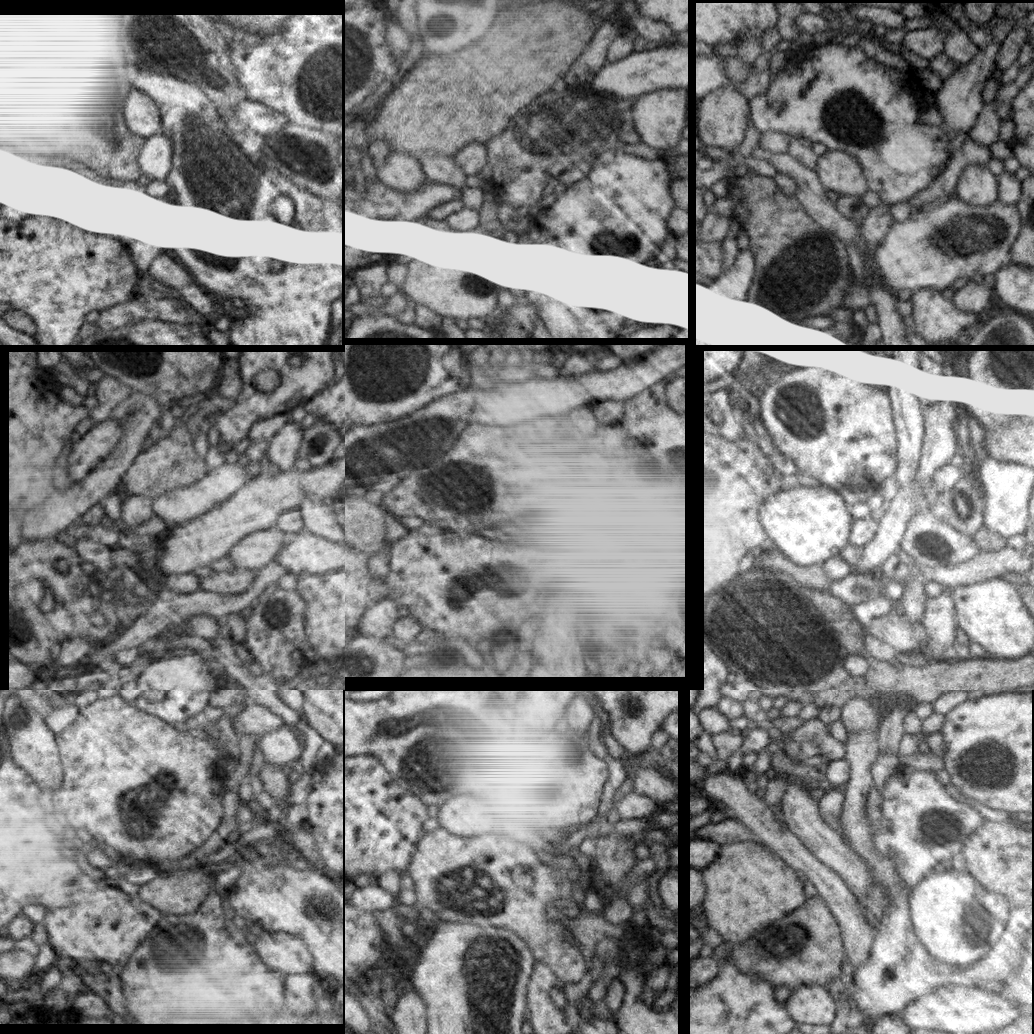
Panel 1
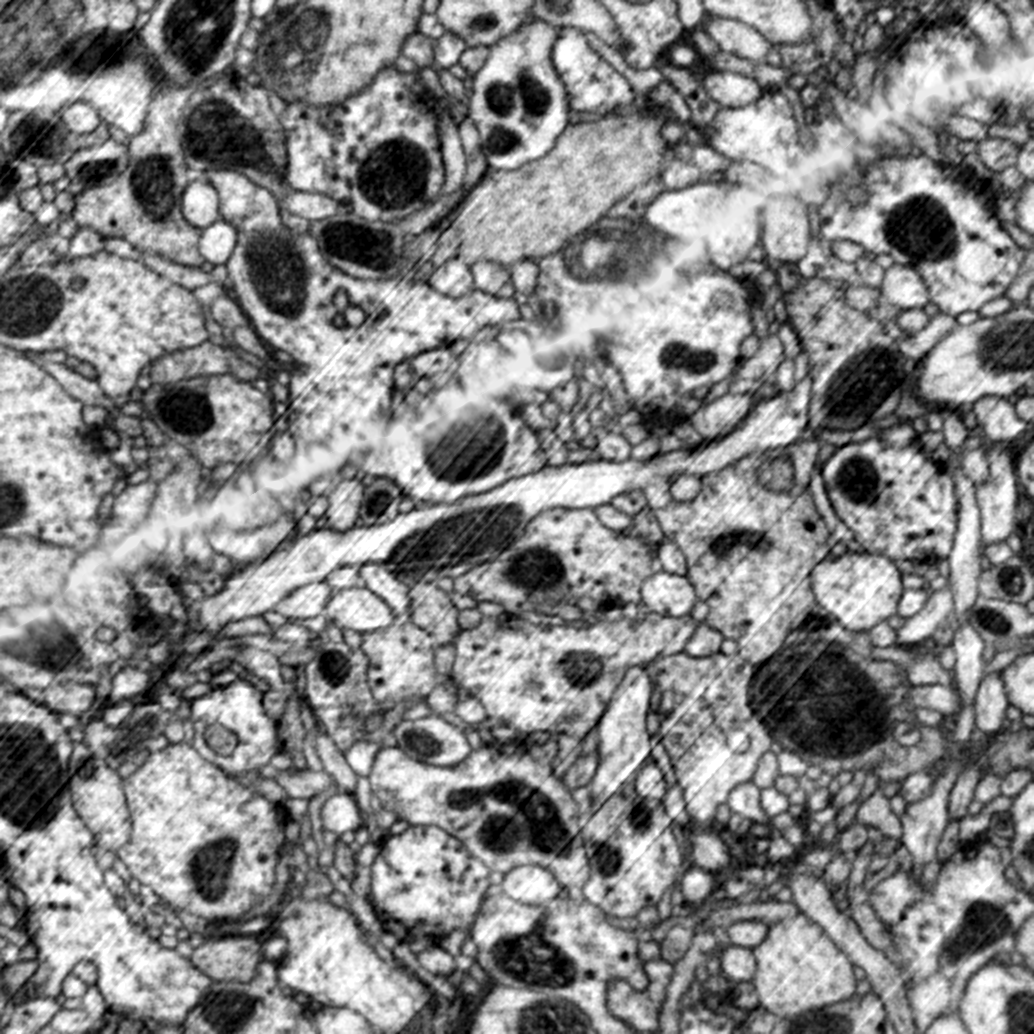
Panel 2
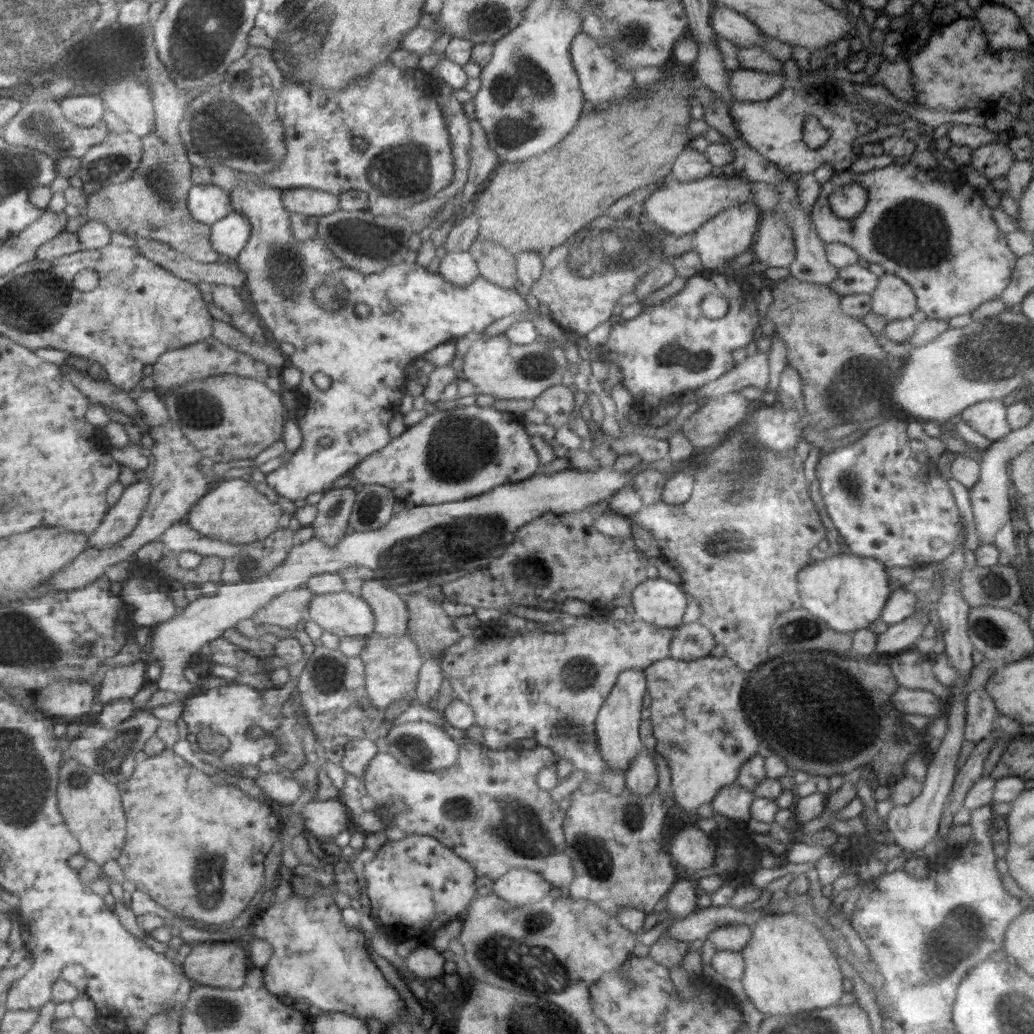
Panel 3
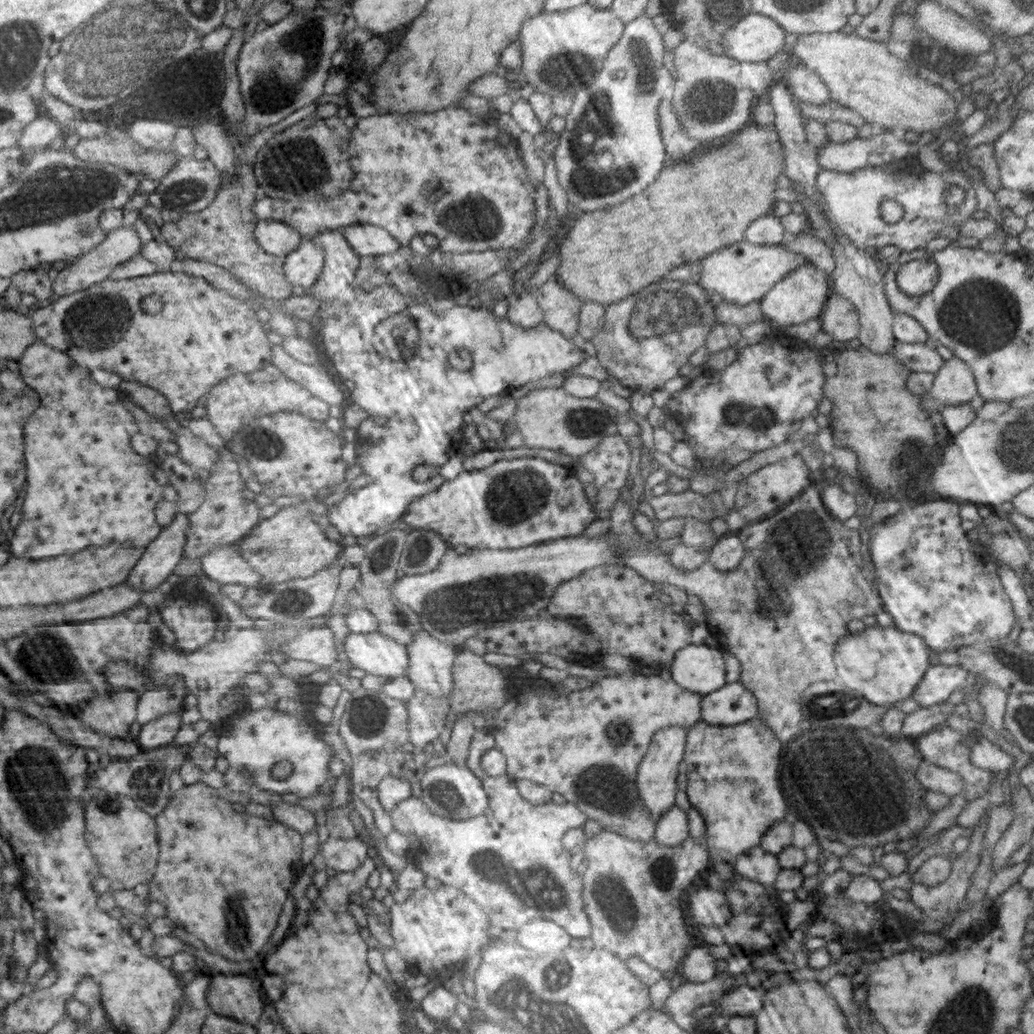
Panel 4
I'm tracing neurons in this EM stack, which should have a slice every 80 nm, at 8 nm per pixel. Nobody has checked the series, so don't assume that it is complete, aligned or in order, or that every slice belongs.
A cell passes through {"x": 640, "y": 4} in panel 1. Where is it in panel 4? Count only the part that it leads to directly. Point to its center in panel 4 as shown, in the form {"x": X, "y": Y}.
{"x": 854, "y": 199}

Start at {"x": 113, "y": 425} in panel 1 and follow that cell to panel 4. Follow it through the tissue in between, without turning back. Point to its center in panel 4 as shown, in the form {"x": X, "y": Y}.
{"x": 162, "y": 557}

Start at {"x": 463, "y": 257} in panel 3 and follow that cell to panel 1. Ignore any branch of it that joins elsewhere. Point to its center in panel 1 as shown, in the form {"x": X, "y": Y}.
{"x": 401, "y": 171}

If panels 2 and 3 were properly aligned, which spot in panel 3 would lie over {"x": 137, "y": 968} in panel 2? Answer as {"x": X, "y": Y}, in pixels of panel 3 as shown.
{"x": 128, "y": 973}

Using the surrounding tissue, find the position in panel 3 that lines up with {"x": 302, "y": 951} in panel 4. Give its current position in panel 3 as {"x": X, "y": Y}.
{"x": 281, "y": 915}

